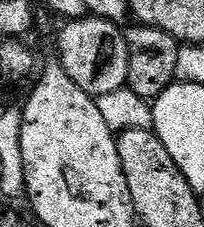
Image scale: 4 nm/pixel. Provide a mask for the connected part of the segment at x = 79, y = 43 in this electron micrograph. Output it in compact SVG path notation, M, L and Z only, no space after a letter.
M85 16L63 23L60 35L56 38L58 65L66 76L82 92L91 98L101 98L109 92L118 92L128 85L128 40L125 31L117 23Z

